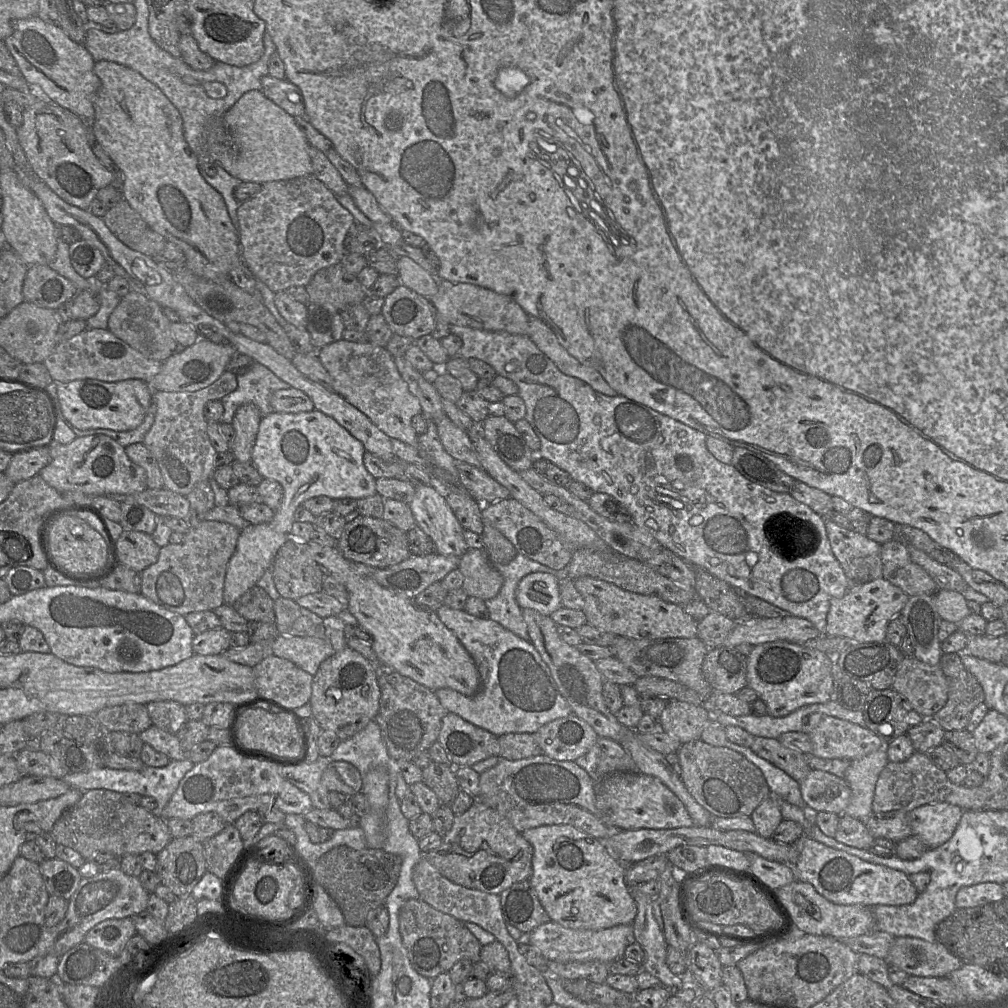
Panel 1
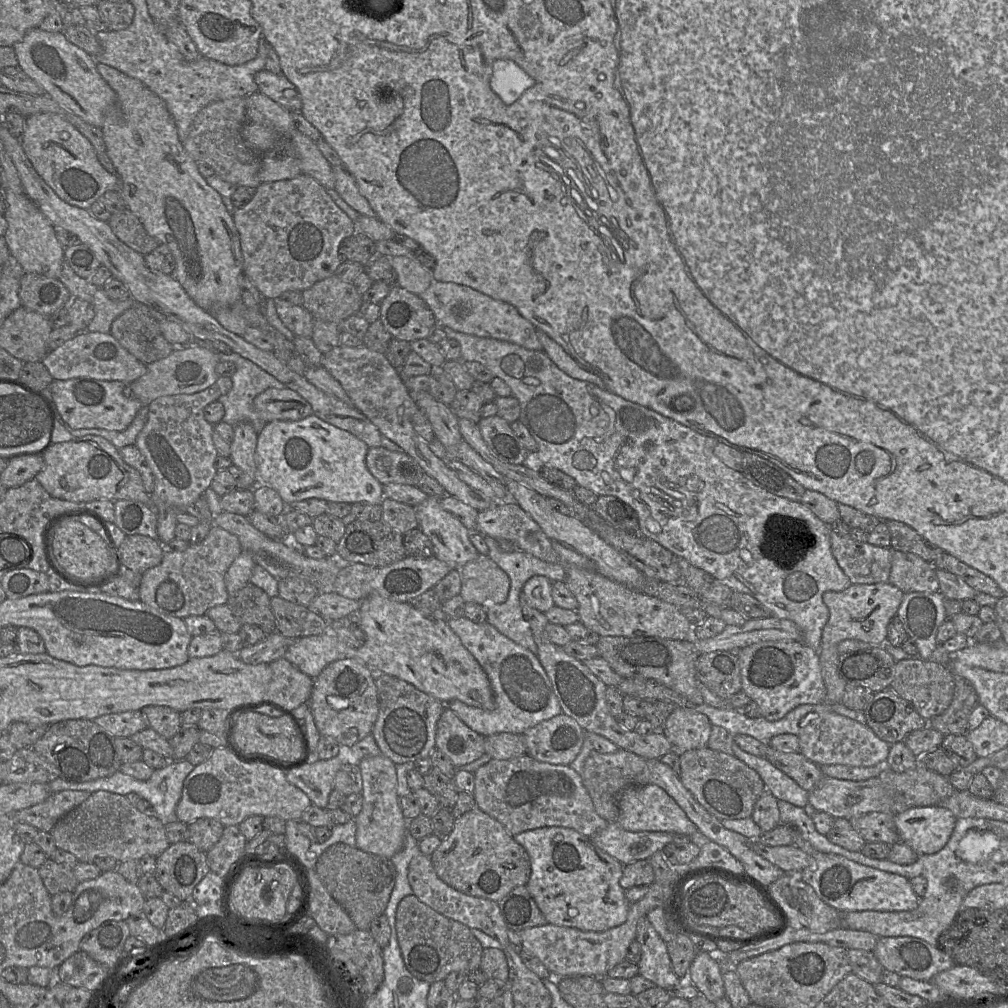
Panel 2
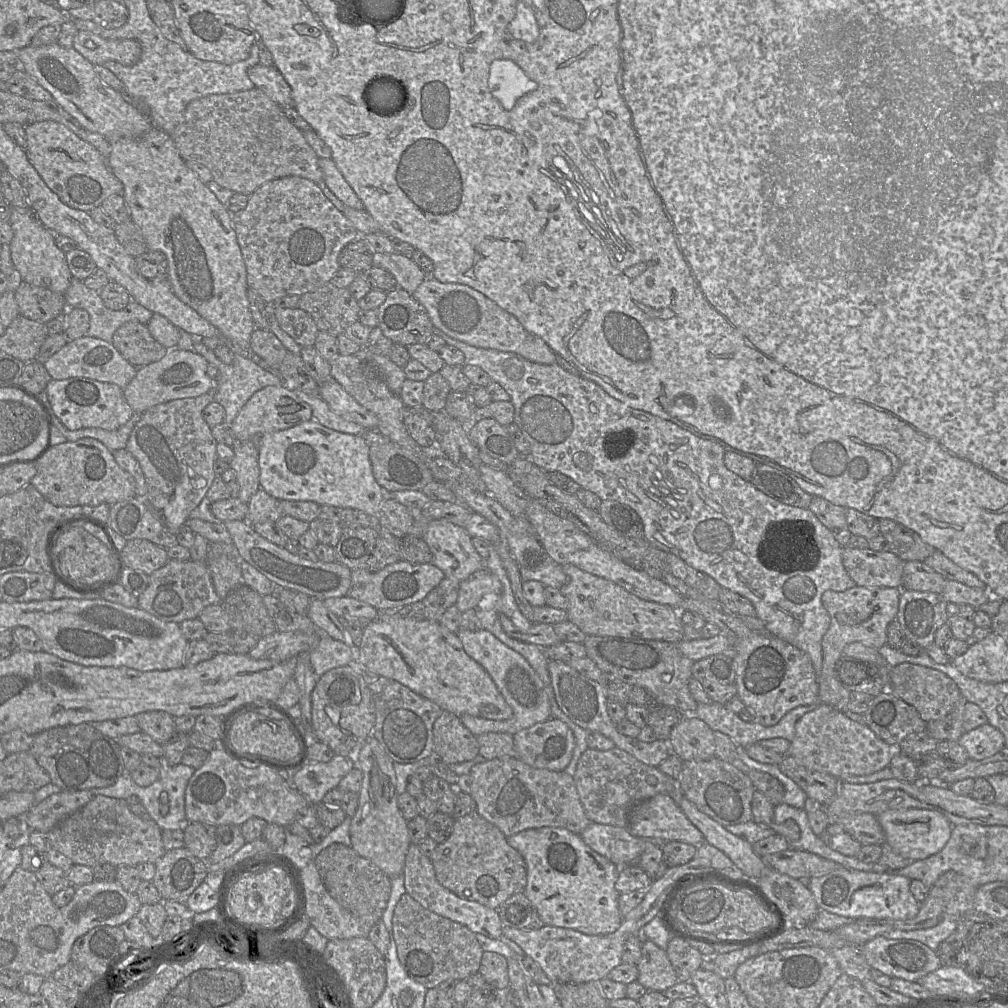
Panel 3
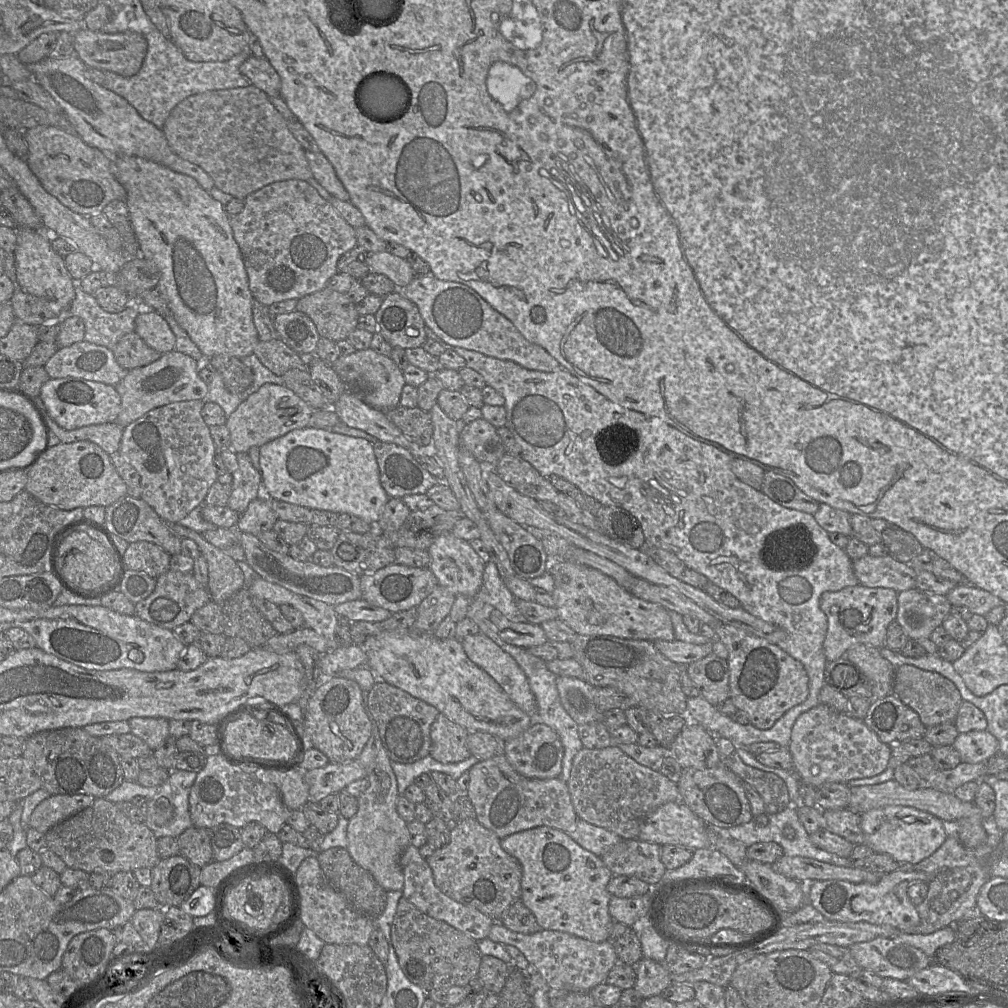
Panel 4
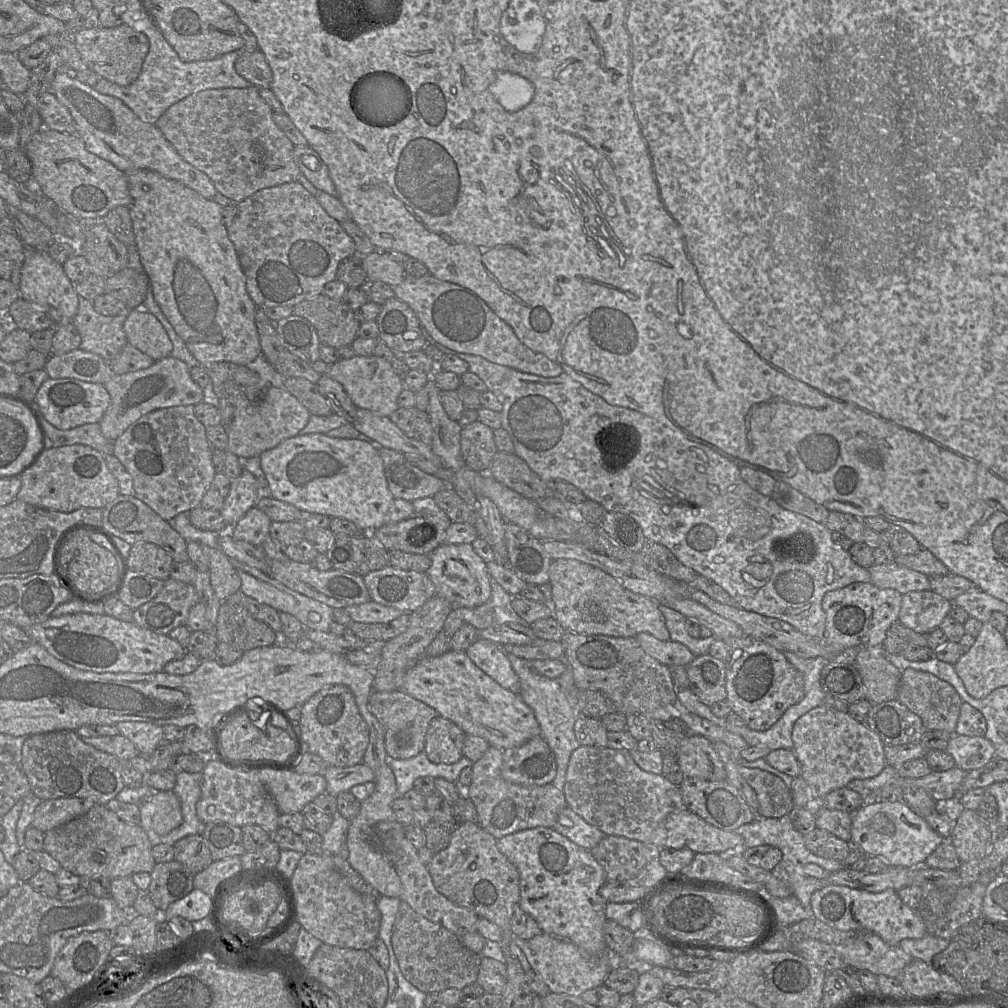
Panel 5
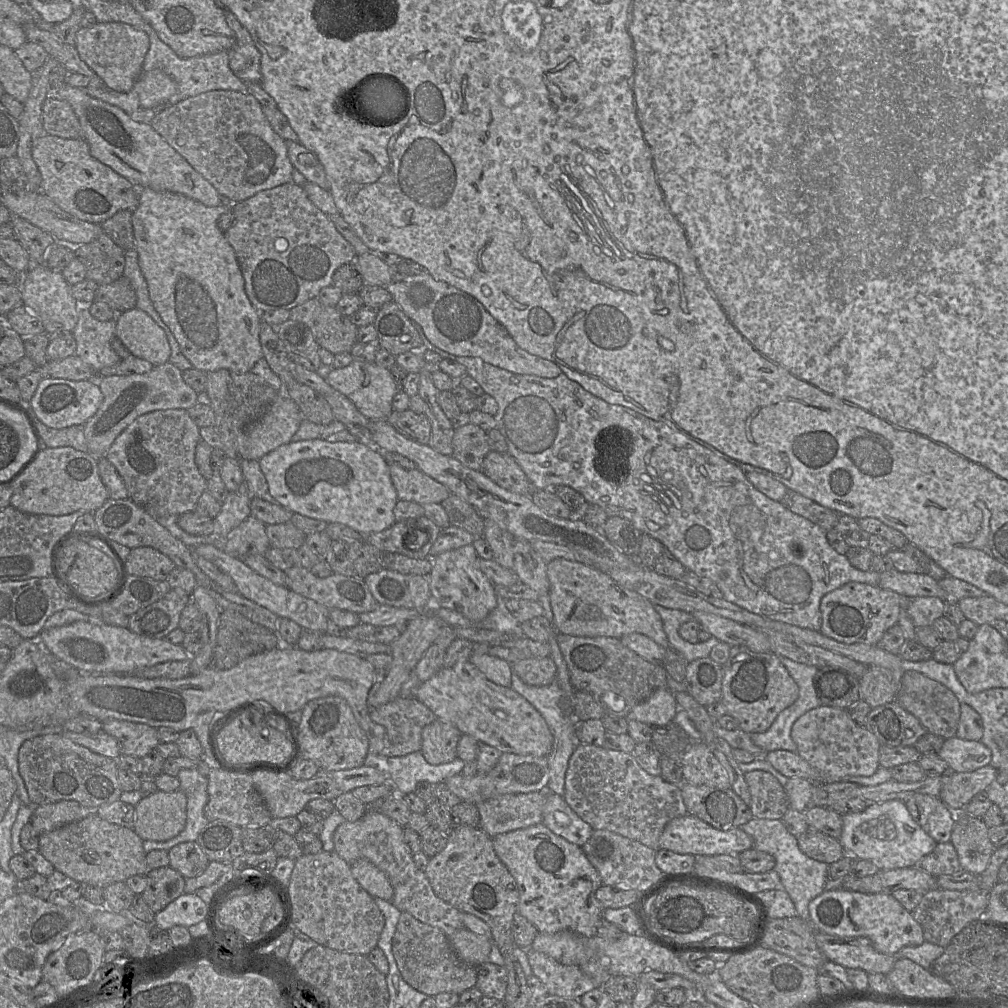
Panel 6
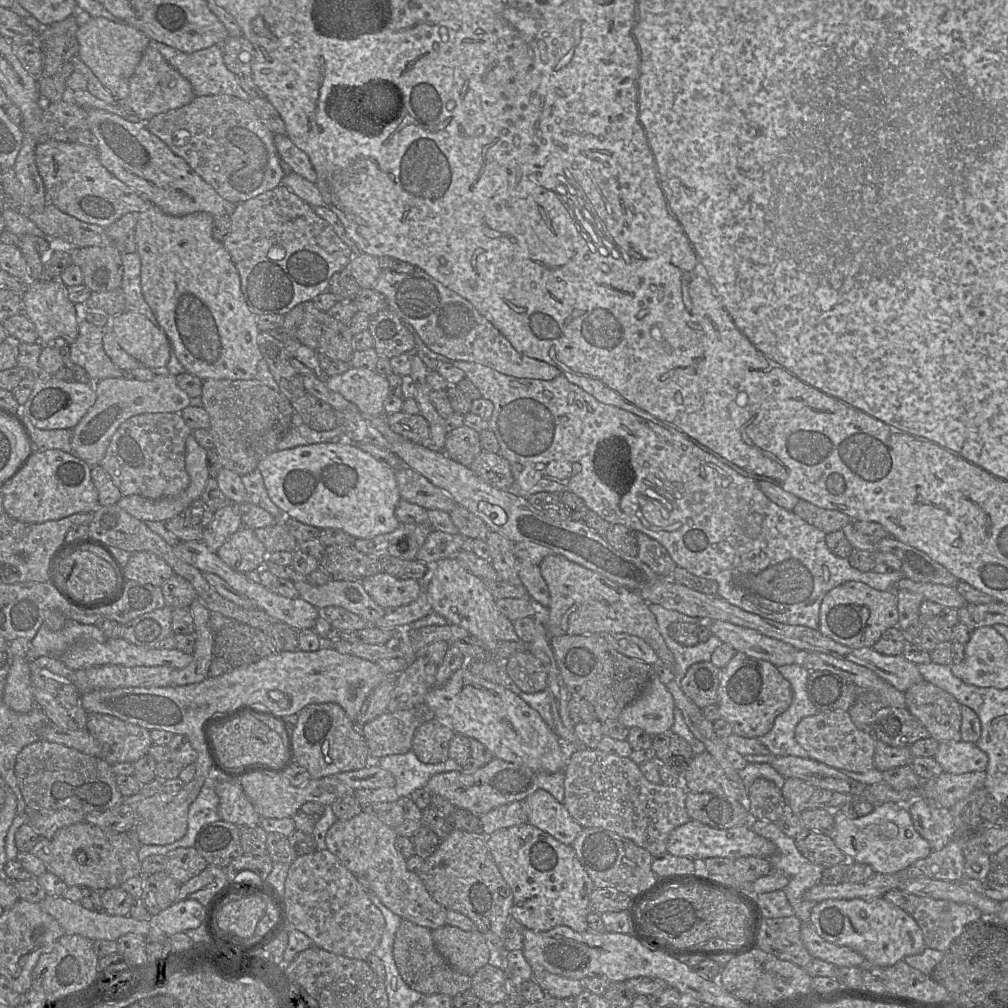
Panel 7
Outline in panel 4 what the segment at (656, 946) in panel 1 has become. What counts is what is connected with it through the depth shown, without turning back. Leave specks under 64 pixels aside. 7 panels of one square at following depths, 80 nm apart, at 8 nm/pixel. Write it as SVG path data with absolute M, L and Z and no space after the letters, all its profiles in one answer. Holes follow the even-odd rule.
M642 958L635 965L636 983L634 989L642 999L661 993L673 982L665 963L659 963L648 958Z

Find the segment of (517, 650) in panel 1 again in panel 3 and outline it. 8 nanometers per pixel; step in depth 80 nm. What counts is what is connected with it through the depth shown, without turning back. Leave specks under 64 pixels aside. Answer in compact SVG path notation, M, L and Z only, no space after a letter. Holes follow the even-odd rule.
M460 628L457 631L465 652L480 664L490 675L496 687L513 710L508 720L489 720L468 714L460 716L462 724L474 735L497 732L514 735L535 724L551 718L551 706L544 684L528 661L519 653L506 646L485 629L470 631Z

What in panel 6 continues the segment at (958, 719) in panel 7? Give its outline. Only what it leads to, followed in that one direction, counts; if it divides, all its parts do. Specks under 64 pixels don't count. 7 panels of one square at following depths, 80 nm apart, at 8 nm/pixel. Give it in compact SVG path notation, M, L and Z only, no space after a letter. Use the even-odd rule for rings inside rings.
M905 671L900 680L897 701L920 721L927 733L940 736L945 740L956 736L960 720L960 702L955 694L943 684L920 672Z

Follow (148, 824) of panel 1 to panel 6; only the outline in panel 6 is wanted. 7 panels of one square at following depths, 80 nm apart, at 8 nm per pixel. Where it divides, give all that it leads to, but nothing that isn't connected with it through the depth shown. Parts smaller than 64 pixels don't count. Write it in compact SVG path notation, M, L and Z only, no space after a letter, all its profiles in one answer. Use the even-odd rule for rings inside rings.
M95 812L81 820L40 834L37 851L56 871L86 885L104 888L116 882L125 882L129 877L148 873L143 840L134 829L110 823Z

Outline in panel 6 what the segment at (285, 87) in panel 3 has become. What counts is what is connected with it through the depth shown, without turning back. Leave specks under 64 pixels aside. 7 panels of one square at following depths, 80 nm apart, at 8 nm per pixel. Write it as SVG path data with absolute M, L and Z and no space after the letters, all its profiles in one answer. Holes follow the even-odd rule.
M236 44L229 51L229 66L245 82L261 83L261 53L255 44Z

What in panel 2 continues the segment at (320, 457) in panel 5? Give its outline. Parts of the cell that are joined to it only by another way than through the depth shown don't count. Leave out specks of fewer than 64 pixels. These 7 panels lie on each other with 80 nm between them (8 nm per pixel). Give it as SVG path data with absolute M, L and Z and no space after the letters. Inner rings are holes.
M314 414L298 421L272 421L265 424L257 437L256 485L276 490L287 509L295 502L310 498L380 504L384 498L383 484L366 466L368 450L365 442Z

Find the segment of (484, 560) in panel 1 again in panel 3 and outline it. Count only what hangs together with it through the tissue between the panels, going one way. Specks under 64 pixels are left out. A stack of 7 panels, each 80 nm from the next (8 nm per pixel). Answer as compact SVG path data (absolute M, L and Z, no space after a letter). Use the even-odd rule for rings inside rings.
M483 567L460 583L455 605L464 613L469 609L474 609L484 594L501 595L502 591L503 586L499 578Z

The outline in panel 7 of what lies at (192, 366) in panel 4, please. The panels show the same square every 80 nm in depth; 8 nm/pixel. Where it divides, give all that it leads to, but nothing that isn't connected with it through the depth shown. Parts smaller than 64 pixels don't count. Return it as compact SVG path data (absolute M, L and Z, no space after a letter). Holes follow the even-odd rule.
M157 373L151 381L107 378L95 384L96 401L73 428L71 447L79 459L91 467L100 465L112 436L129 418L145 413L180 413L190 405L190 397L177 385L175 375Z

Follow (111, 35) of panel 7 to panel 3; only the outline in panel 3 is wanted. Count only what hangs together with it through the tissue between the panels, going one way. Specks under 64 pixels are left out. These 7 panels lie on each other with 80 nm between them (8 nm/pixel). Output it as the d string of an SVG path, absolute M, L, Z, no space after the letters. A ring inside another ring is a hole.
M78 31L73 48L94 65L116 61L125 66L136 64L141 57L141 44L134 39L104 39L91 31Z

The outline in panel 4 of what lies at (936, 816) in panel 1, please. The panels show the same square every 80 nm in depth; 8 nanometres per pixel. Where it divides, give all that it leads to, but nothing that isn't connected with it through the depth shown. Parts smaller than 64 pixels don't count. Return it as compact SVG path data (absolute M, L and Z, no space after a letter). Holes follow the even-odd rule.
M885 806L861 814L864 844L874 853L890 855L902 866L914 866L930 857L946 841L949 828L930 813L905 806Z

